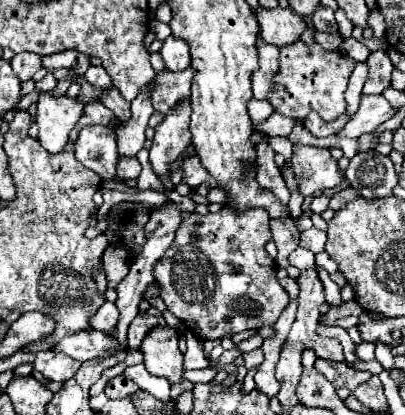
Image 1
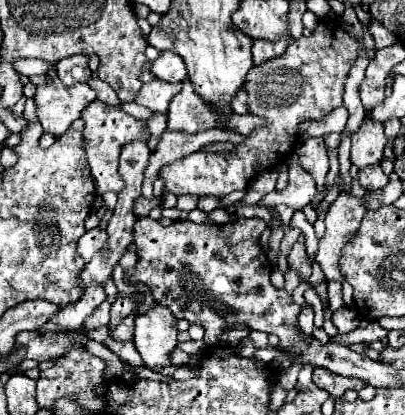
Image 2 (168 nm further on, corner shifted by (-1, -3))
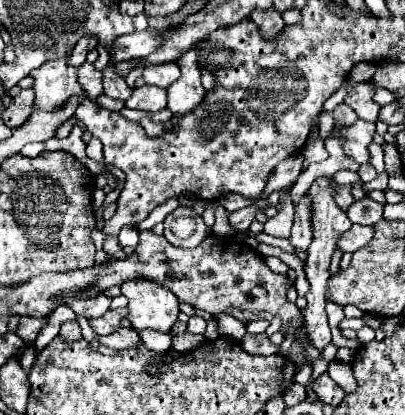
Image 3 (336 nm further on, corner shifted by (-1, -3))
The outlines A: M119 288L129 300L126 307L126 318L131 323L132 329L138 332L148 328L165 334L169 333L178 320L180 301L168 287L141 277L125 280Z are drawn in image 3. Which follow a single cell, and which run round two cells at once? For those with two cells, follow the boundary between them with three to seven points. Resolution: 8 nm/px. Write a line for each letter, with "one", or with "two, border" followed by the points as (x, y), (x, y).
A: one

